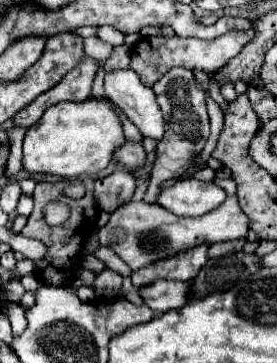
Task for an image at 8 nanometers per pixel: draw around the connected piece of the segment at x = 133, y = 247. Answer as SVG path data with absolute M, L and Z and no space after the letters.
M235 195L227 197L225 203L221 203L217 209L213 209L201 217L177 217L177 215L165 211L161 205L135 201L135 203L127 203L121 209L113 211L109 225L99 229L97 237L99 237L101 245L105 245L105 247L111 247L111 229L113 229L113 251L133 271L137 271L149 263L189 251L201 243L213 245L219 241L243 239L249 231L249 217L239 207L239 201Z

